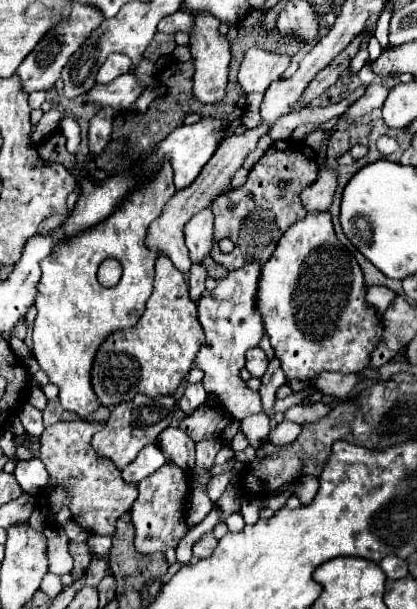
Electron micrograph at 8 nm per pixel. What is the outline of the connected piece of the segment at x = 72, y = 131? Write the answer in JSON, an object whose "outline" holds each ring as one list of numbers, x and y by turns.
{"outline":[[63,116,63,120,61,120,61,132,63,132,65,138,67,138,67,148,69,148,69,152,79,154,79,142,81,142,79,124,77,124,73,118]]}

